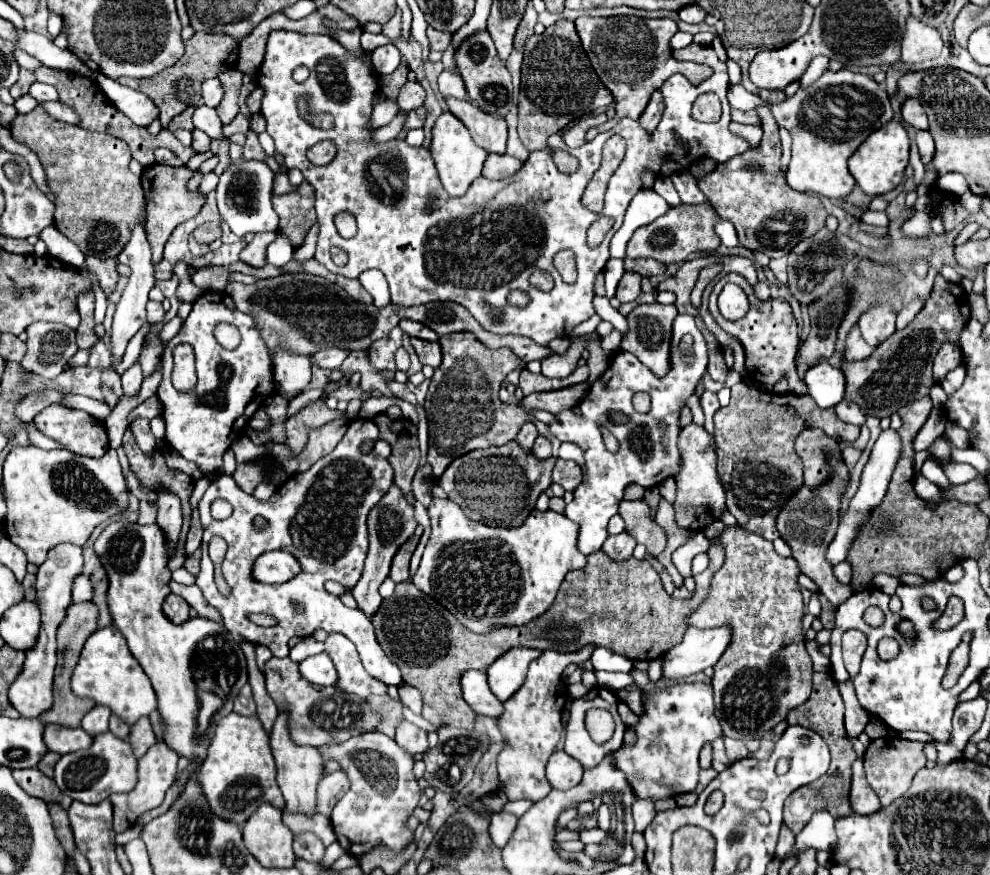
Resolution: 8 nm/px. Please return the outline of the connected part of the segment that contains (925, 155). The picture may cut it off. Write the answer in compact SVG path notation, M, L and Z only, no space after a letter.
M918 132L916 134L916 146L920 150L920 158L924 164L928 164L934 158L934 140L930 136L930 132Z

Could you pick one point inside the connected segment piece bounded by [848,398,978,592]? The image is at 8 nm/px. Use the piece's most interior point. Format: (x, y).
(904, 535)

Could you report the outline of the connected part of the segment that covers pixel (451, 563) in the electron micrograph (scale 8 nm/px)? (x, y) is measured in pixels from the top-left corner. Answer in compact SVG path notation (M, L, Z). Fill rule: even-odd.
M434 498L428 506L432 534L426 544L420 568L416 570L412 582L424 590L428 596L436 598L444 608L448 608L468 630L476 634L488 634L500 626L524 626L530 620L544 614L556 598L556 592L570 570L580 570L586 566L586 556L576 548L580 526L558 512L538 512L534 510L524 526L520 528L488 528L486 524L472 522L454 504Z

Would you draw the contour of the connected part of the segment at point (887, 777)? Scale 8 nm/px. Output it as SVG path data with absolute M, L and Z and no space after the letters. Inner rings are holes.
M878 738L870 742L863 757L864 768L868 784L878 794L882 806L888 806L898 796L902 796L910 788L914 774L920 768L924 768L926 756L922 748L924 748L922 742L910 742L910 740L900 740L900 738Z

